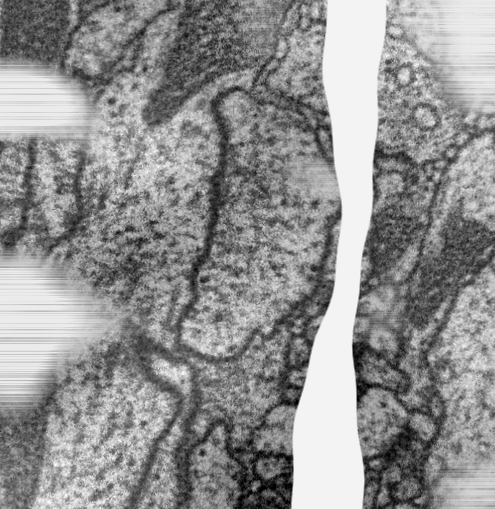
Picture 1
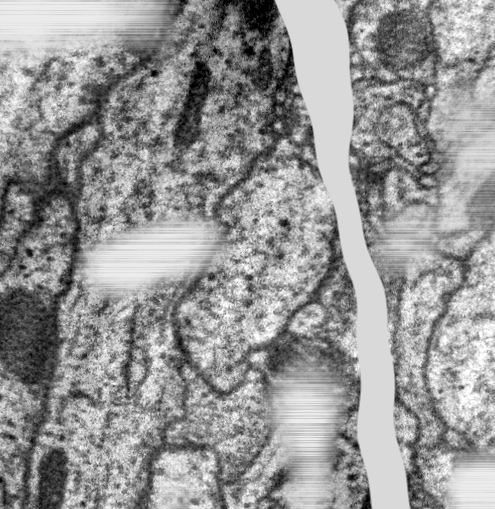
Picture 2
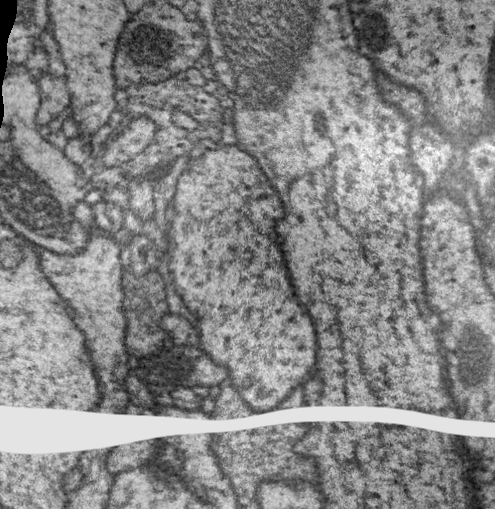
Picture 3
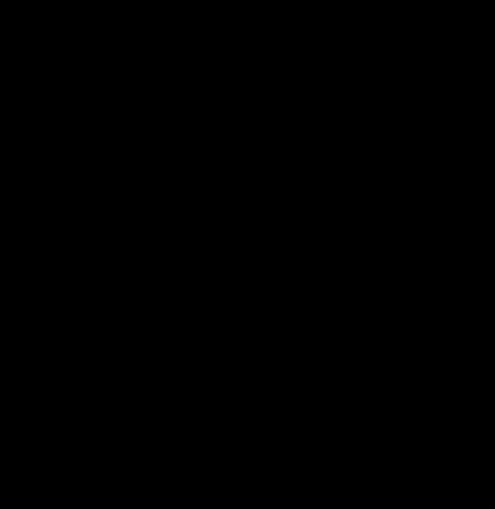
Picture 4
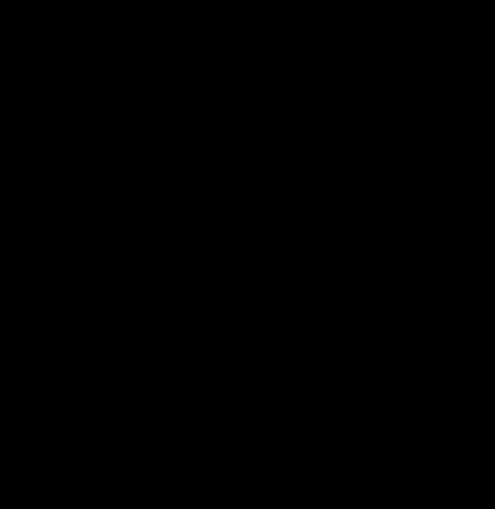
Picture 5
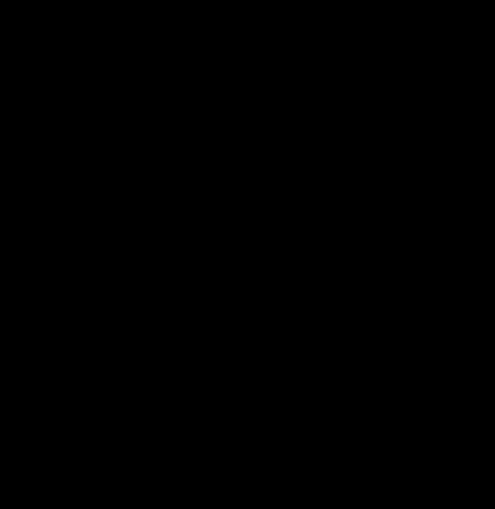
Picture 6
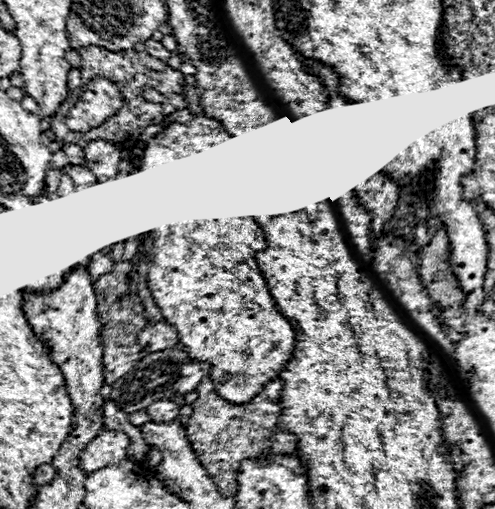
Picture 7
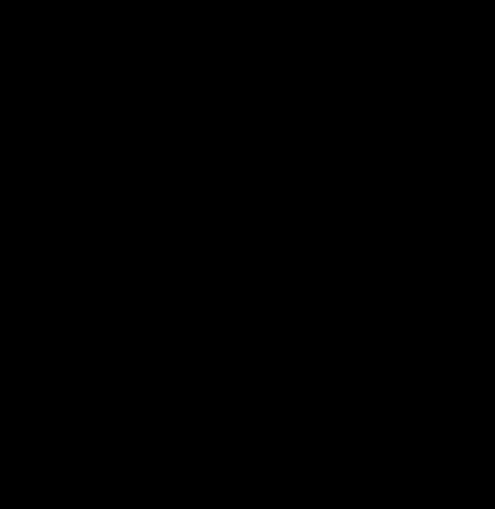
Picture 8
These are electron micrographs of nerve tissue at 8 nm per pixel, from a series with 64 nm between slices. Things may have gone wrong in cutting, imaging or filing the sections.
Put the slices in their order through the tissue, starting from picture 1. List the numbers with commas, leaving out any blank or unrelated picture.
1, 3, 7, 2

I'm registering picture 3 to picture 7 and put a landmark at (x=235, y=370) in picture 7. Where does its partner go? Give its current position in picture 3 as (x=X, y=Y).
(x=258, y=375)

